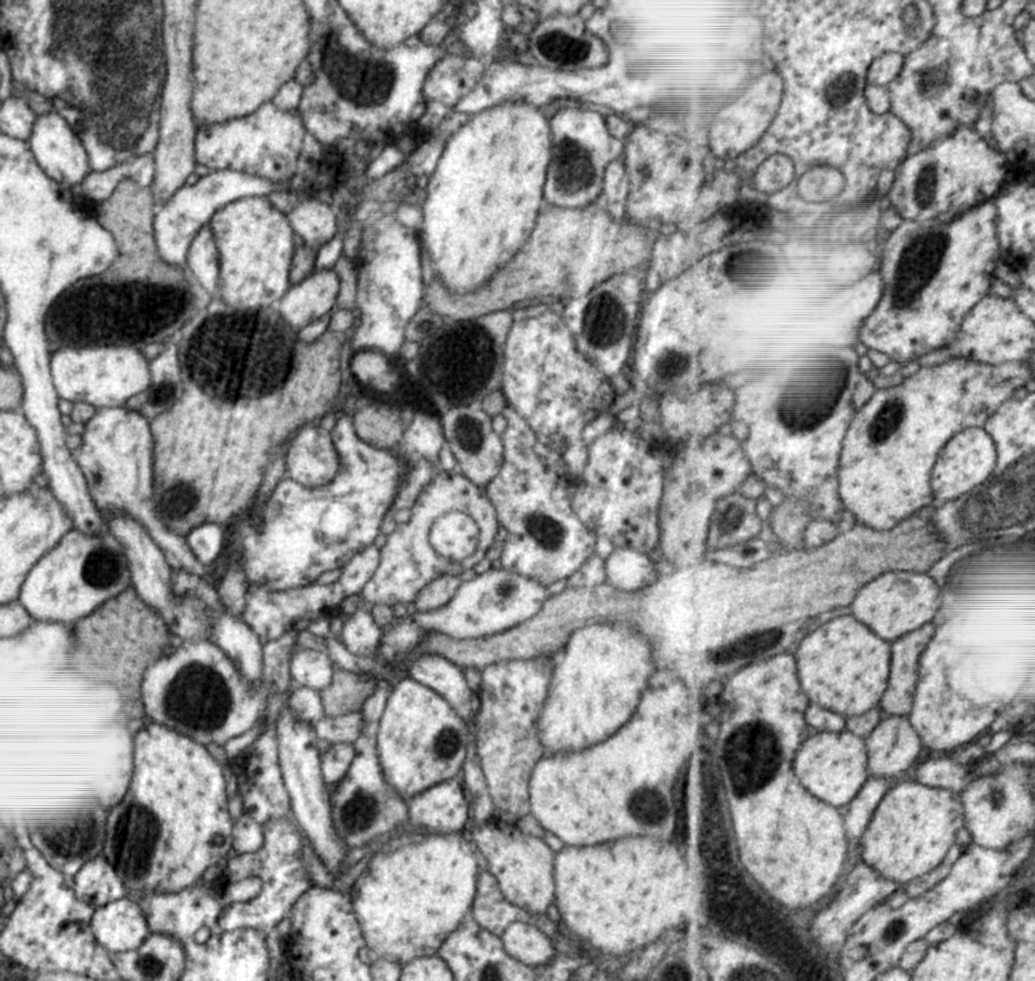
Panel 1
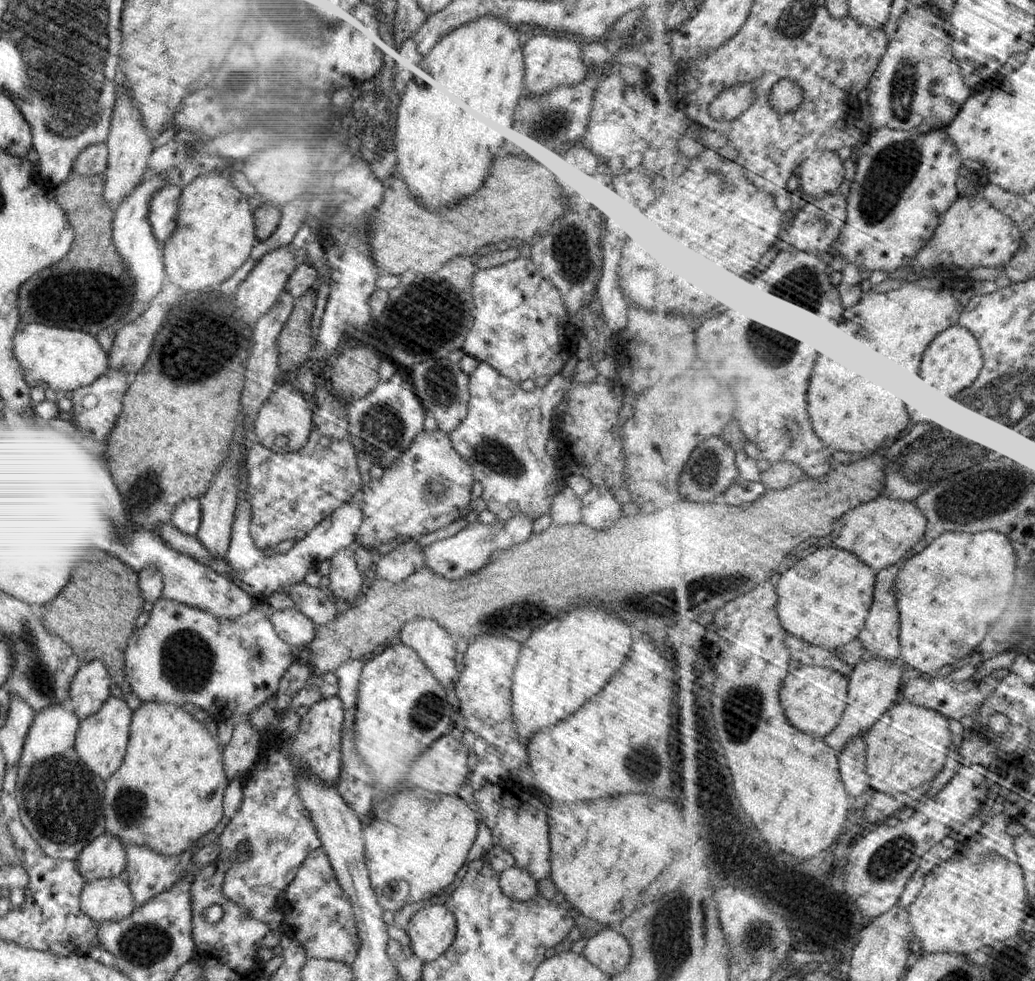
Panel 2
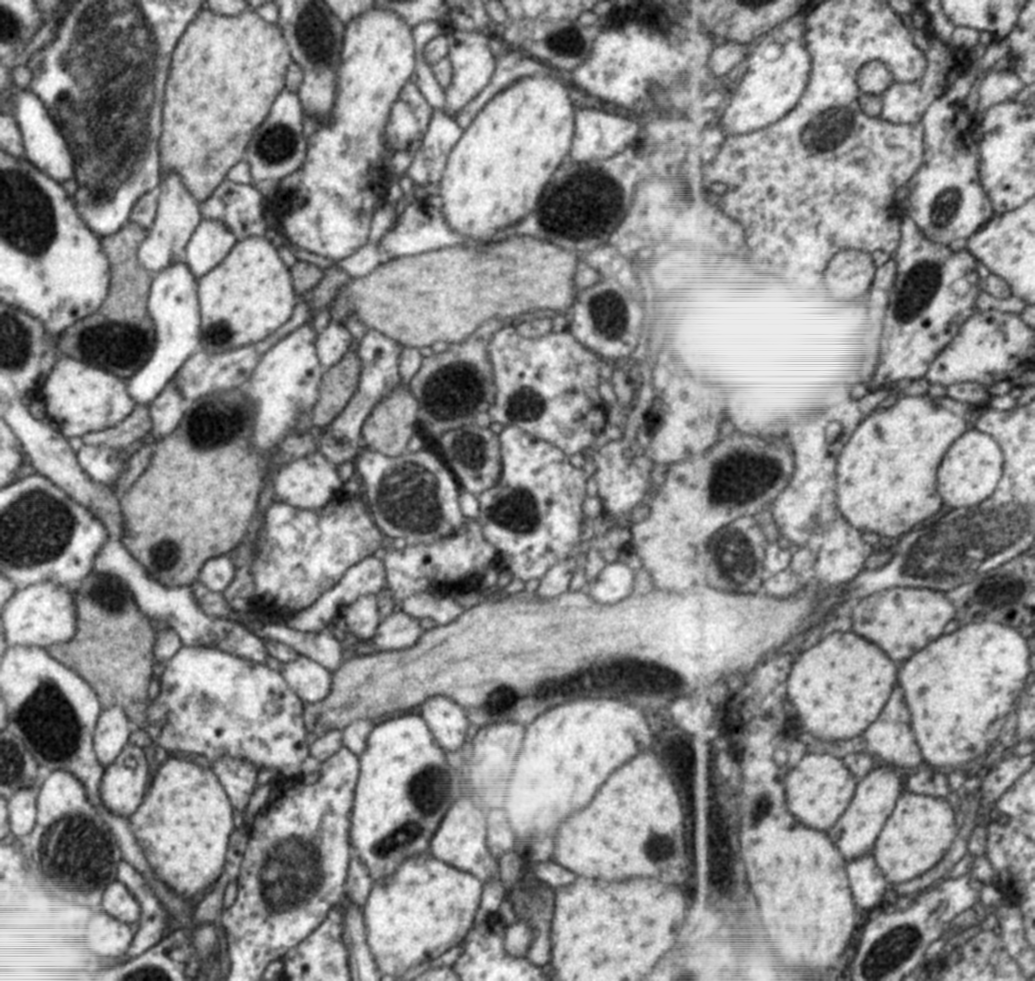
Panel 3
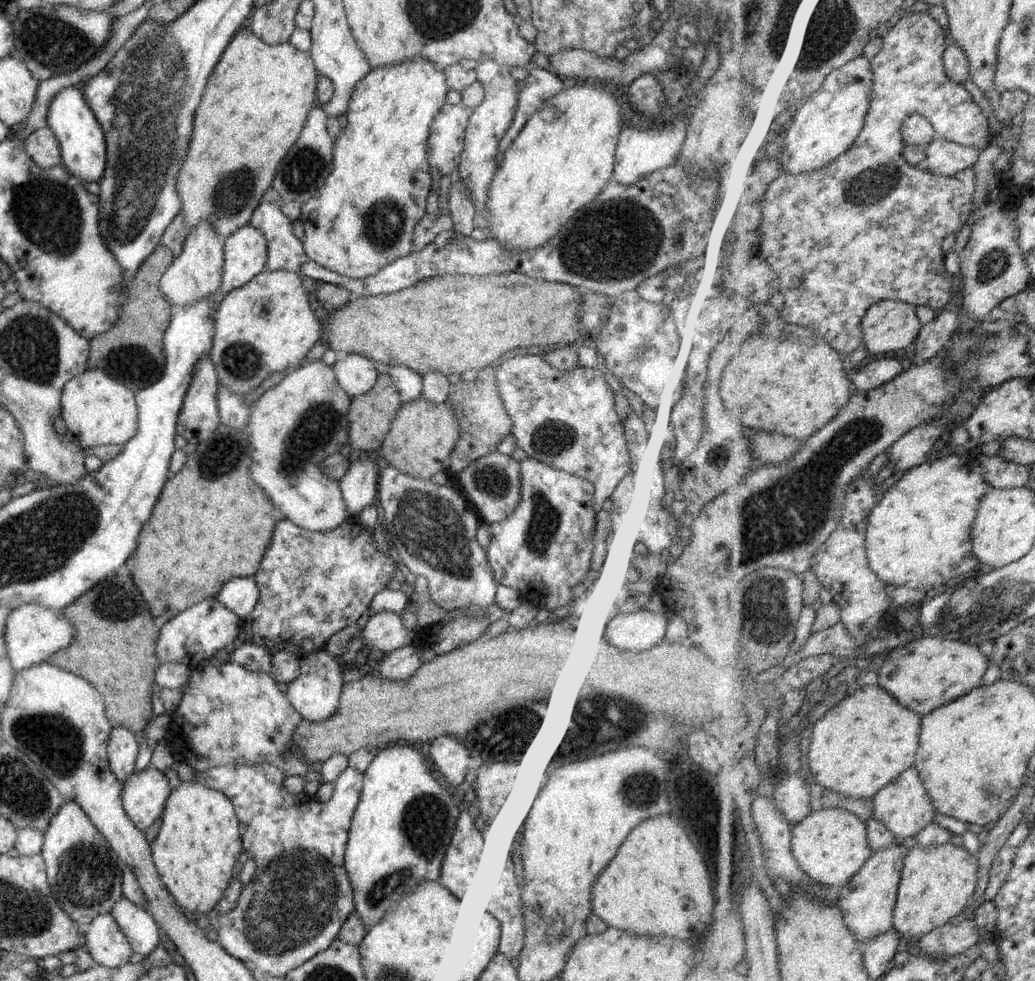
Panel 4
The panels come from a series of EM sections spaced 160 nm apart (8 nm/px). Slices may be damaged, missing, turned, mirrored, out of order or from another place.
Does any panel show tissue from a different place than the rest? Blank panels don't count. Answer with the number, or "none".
none

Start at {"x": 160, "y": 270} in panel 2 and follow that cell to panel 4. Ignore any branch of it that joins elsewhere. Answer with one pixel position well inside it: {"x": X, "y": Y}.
{"x": 43, "y": 549}

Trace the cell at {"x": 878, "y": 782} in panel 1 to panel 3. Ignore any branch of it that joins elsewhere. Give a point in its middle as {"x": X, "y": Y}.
{"x": 868, "y": 884}

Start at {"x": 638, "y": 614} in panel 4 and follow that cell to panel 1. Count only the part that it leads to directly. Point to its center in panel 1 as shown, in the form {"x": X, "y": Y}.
{"x": 626, "y": 569}

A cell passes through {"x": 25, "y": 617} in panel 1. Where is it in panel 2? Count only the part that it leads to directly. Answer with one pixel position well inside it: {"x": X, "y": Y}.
{"x": 42, "y": 664}

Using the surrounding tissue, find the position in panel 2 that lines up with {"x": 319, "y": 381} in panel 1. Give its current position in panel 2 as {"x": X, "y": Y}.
{"x": 290, "y": 341}

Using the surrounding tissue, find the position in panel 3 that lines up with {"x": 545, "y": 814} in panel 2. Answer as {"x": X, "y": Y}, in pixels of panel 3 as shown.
{"x": 555, "y": 884}

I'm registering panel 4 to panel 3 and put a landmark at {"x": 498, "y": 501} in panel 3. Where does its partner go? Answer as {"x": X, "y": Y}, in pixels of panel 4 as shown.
{"x": 518, "y": 534}

